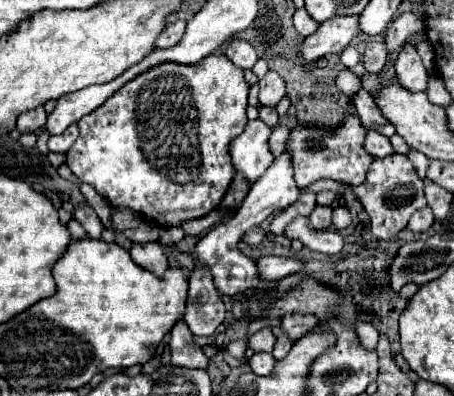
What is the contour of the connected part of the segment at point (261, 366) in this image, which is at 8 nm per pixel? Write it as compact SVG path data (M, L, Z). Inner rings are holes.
M255 353L253 357L249 357L249 367L255 375L269 375L273 371L275 359L271 353Z

